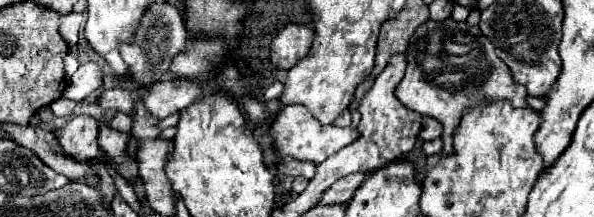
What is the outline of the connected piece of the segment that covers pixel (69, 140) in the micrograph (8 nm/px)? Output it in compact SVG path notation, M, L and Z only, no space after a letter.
M74 116L62 128L54 128L52 134L62 146L64 156L70 156L74 160L94 158L107 160L106 154L98 150L98 140L96 140L98 130L96 130L96 120L92 116Z

